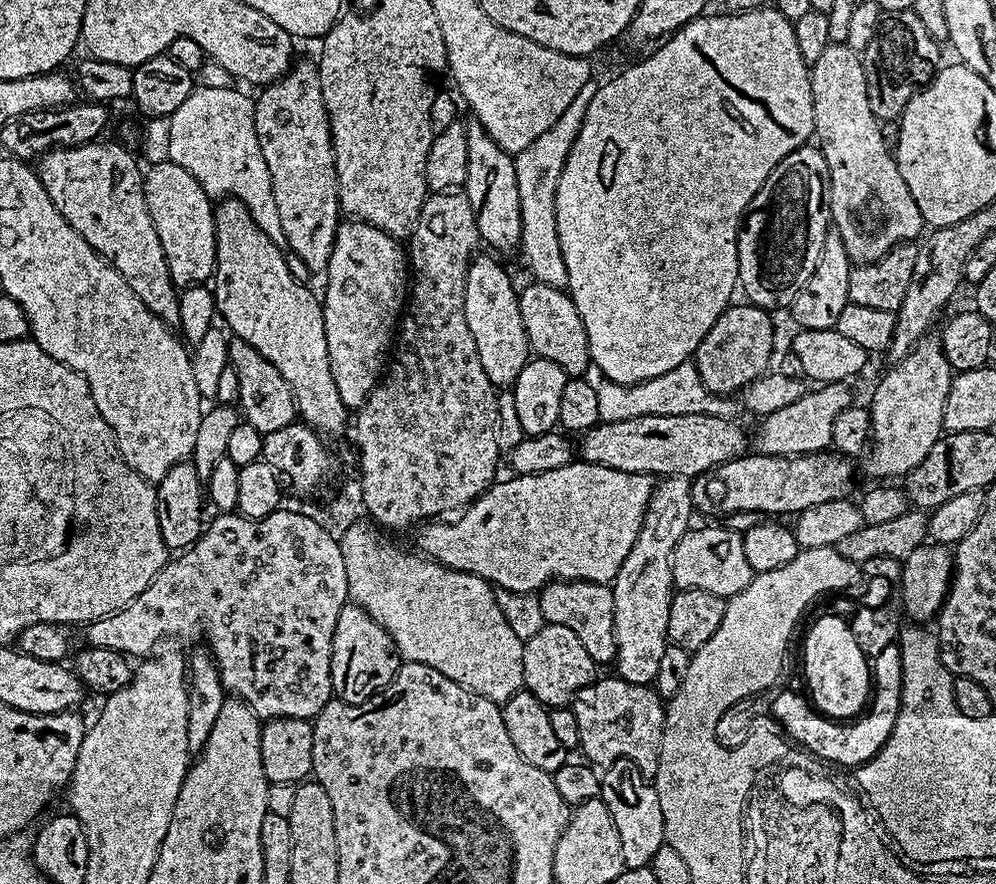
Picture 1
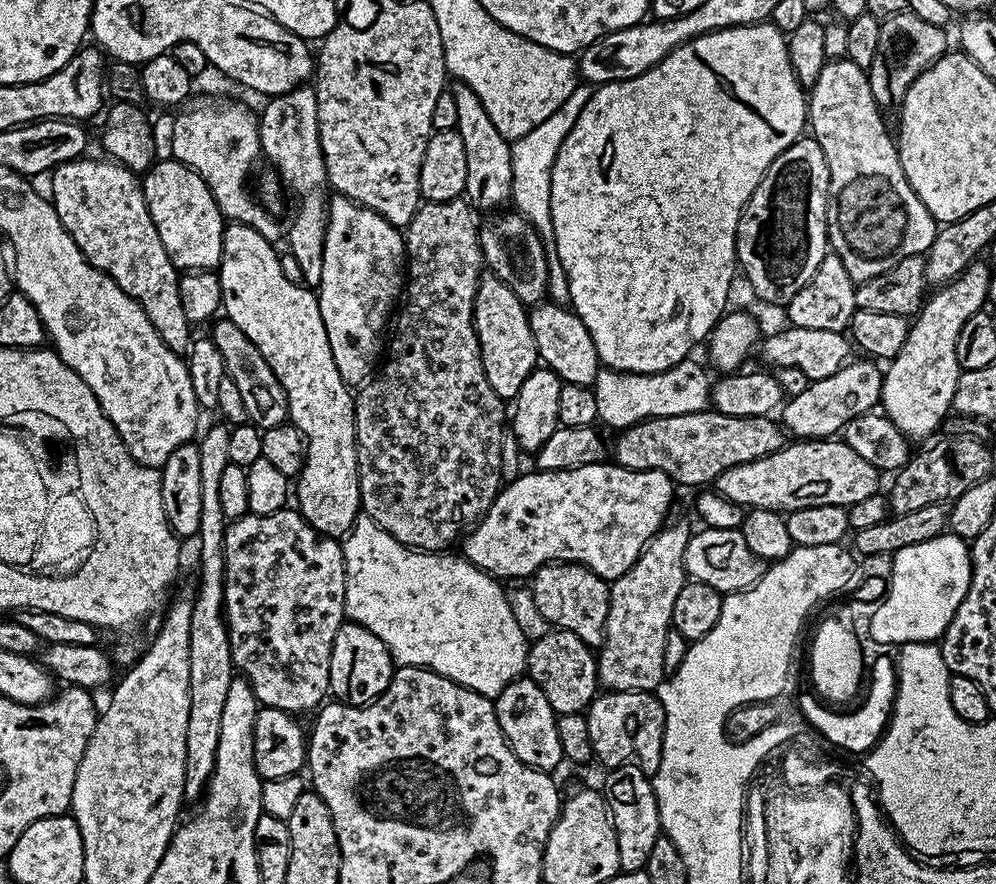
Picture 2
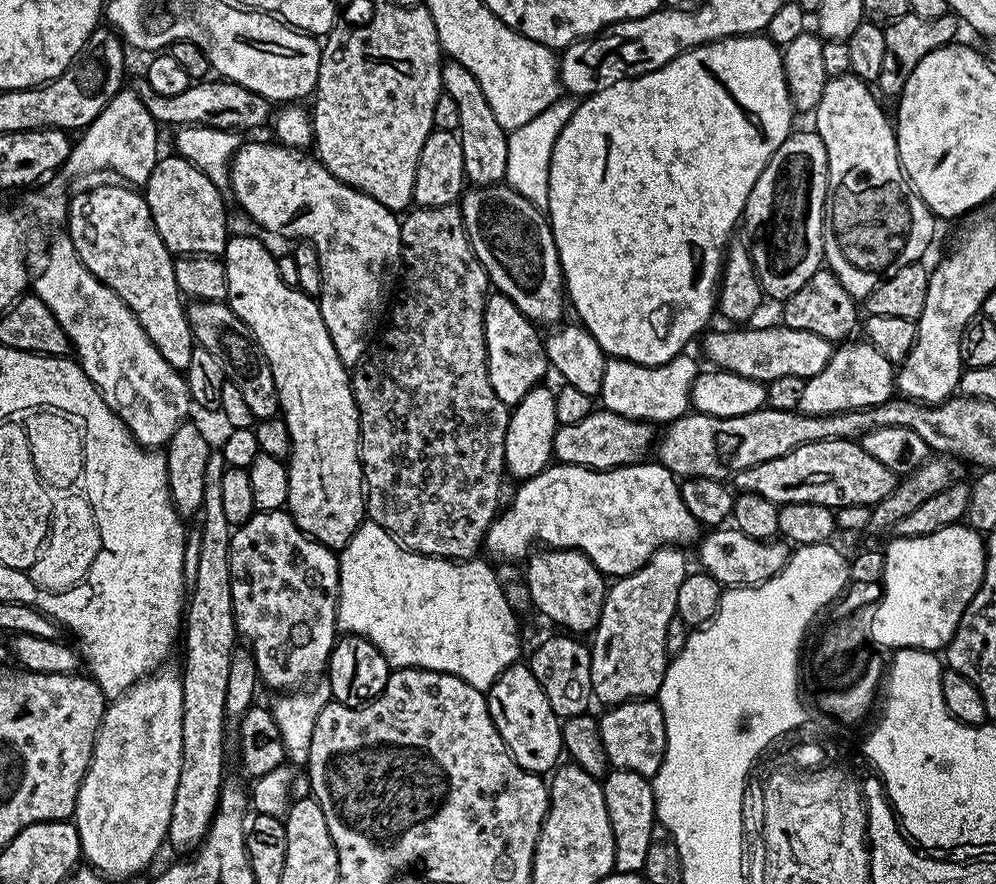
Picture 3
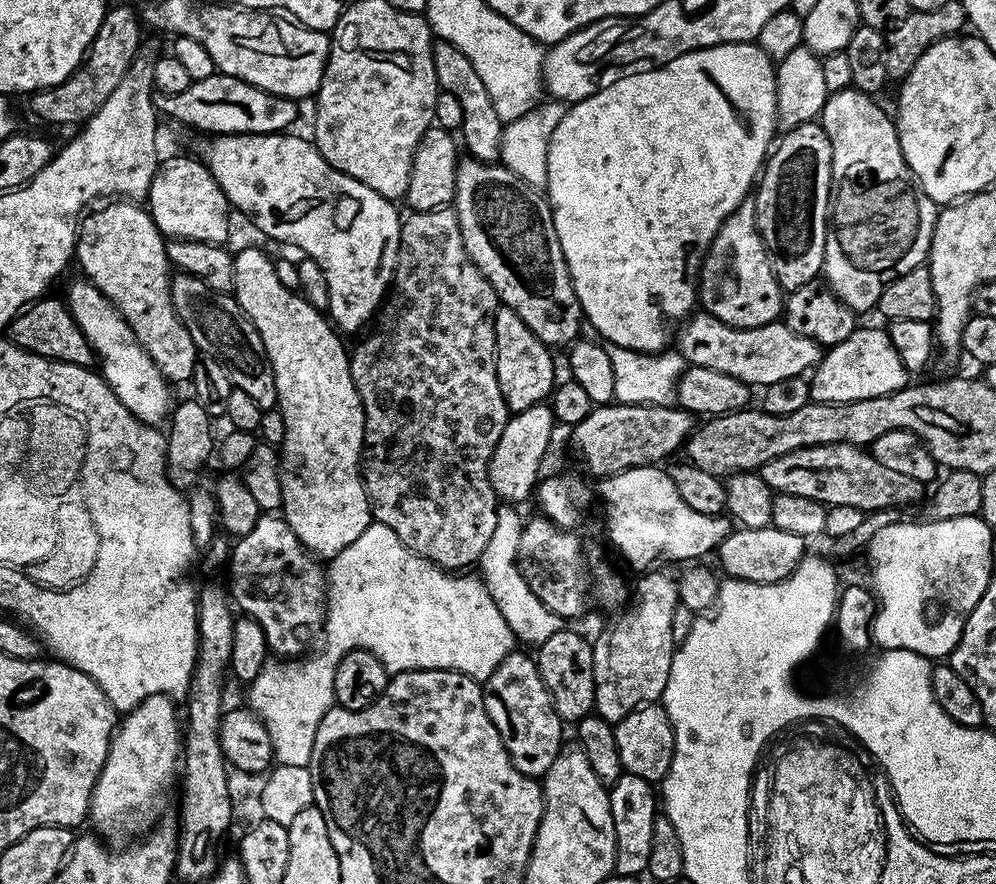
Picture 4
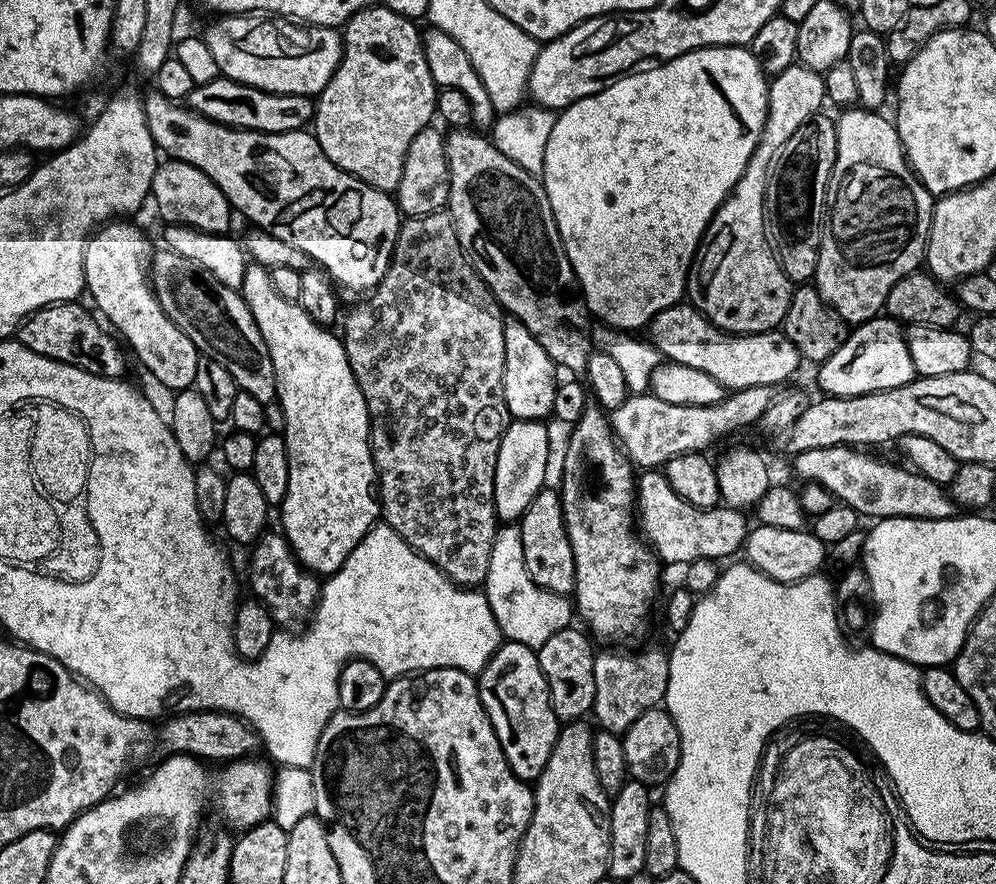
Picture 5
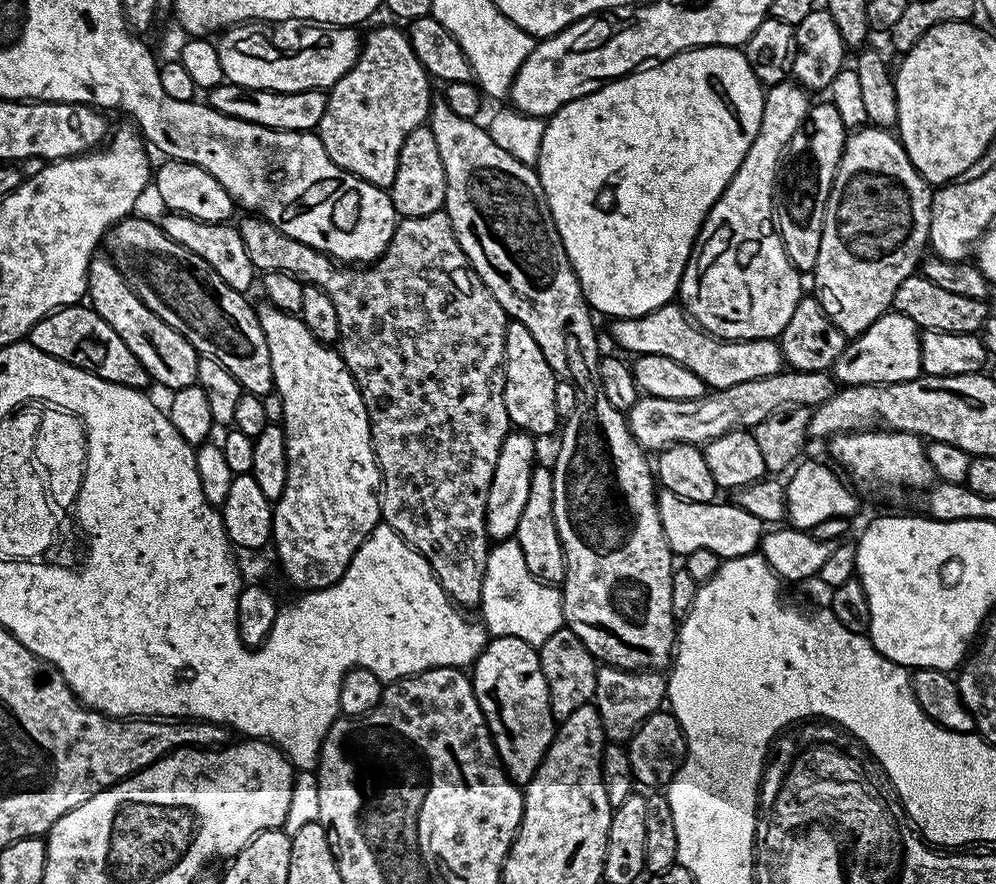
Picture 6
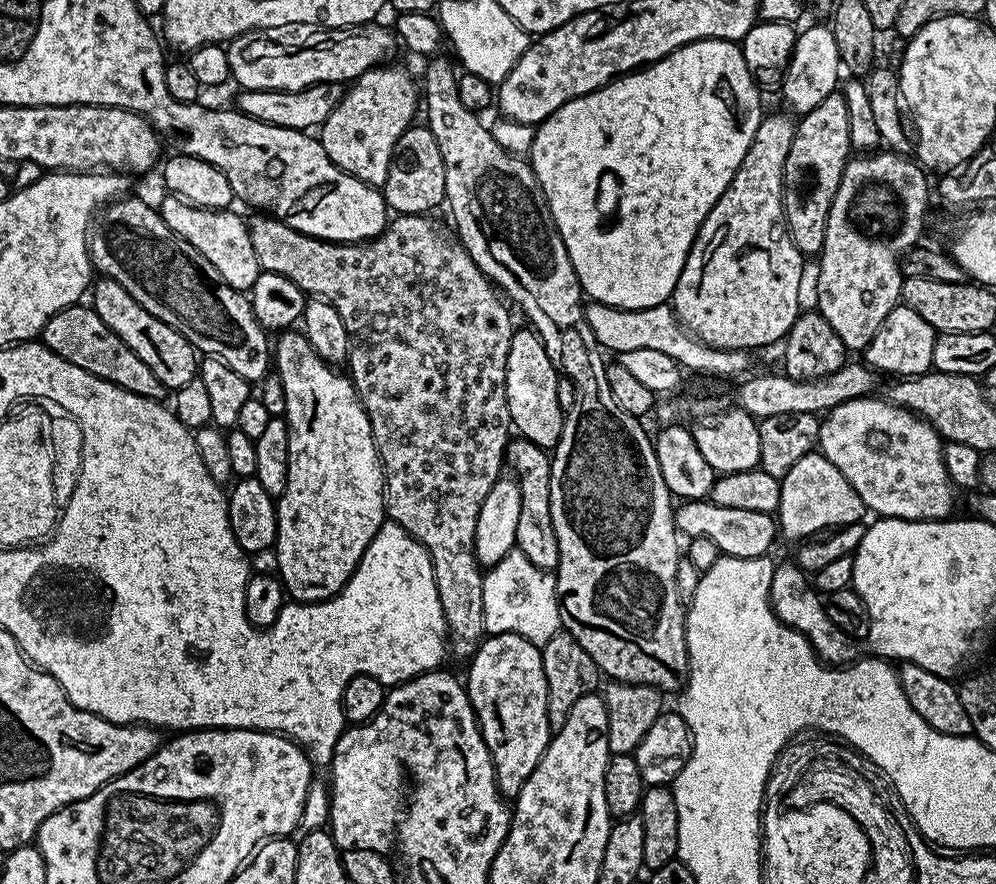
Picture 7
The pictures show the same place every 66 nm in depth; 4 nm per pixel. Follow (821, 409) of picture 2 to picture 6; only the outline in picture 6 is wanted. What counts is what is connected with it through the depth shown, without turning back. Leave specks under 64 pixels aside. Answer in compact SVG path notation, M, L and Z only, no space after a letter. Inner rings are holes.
M895 310L884 313L874 326L862 334L851 337L845 343L842 354L838 354L830 371L841 385L893 384L918 378L922 374L922 350L920 349L921 329L916 327L906 314Z

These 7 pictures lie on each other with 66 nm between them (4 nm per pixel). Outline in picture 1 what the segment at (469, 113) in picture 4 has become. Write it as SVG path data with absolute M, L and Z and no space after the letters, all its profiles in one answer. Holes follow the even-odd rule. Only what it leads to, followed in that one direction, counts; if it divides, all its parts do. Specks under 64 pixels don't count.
M472 122L466 127L466 147L469 160L466 161L466 182L463 191L476 215L480 239L489 244L491 251L515 253L520 245L522 218L520 217L520 199L518 198L518 174L516 161L480 123Z

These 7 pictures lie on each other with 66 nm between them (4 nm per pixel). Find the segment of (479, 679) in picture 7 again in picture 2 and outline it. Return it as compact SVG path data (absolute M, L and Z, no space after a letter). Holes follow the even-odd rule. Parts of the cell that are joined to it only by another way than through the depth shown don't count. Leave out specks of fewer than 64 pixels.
M531 678L510 682L494 697L494 703L502 734L508 739L508 745L523 764L547 773L551 773L552 768L562 764L564 751L562 742L558 742L558 713L550 706L550 702L546 702L546 694L538 690Z

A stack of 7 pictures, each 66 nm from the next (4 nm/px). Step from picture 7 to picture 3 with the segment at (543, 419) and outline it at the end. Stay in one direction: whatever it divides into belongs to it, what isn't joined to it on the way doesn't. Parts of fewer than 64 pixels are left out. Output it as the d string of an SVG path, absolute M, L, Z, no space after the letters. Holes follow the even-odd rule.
M499 294L489 295L484 307L484 337L488 355L488 377L494 394L509 406L515 406L530 394L532 388L541 383L547 372L550 372L548 355L544 349L544 340L539 336L537 325L529 320L510 298Z

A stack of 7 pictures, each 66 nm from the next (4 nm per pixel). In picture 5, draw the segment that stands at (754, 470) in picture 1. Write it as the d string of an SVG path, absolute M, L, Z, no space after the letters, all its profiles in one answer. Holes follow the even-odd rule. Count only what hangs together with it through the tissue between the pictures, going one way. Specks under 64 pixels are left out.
M852 446L806 450L795 453L796 472L809 484L820 484L841 504L849 504L861 517L909 516L915 520L951 520L957 515L958 504L949 489L907 467L887 464L867 456L867 451Z

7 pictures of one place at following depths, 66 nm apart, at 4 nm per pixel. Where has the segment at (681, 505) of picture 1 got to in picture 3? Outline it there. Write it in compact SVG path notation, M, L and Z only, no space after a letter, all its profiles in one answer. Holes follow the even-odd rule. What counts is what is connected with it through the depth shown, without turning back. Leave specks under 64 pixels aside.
M660 548L634 574L621 576L607 589L602 618L590 636L590 686L604 706L627 700L646 700L659 693L670 659L666 650L666 626L676 616L678 590L690 571L685 549Z

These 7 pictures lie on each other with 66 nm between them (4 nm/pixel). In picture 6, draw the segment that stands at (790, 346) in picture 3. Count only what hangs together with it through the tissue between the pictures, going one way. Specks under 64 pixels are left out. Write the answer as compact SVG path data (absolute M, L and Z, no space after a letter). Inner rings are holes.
M676 302L663 304L658 310L650 310L650 314L622 316L609 324L612 325L608 332L621 353L632 352L633 357L662 354L662 358L674 358L686 370L694 370L712 390L738 386L738 382L754 382L754 378L770 378L785 367L784 355L776 340L719 340L717 336L709 336Z

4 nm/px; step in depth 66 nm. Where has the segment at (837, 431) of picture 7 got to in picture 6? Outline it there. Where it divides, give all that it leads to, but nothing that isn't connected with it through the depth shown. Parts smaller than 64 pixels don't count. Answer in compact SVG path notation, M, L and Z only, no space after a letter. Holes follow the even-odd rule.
M857 430L843 432L831 437L827 441L828 452L853 476L864 484L877 484L880 488L921 488L927 489L933 483L934 473L930 462L926 444L923 439L909 432L893 432L891 430Z

